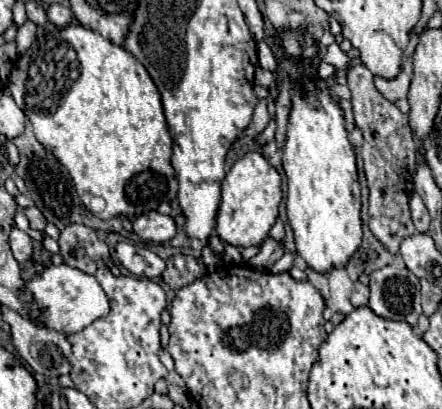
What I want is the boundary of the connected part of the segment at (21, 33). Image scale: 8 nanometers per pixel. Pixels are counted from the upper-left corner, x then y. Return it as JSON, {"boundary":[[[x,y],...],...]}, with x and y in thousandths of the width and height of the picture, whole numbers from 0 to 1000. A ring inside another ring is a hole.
{"boundary":[[[59,51],[45,71],[41,71],[41,86],[36,86],[36,115],[41,115],[41,139],[50,139],[68,110],[77,105],[81,95],[81,61],[72,61],[72,51]]]}

